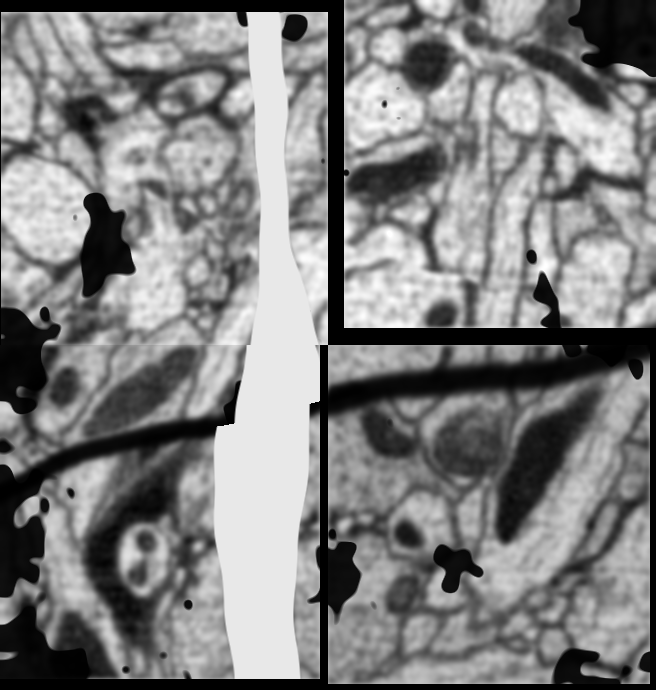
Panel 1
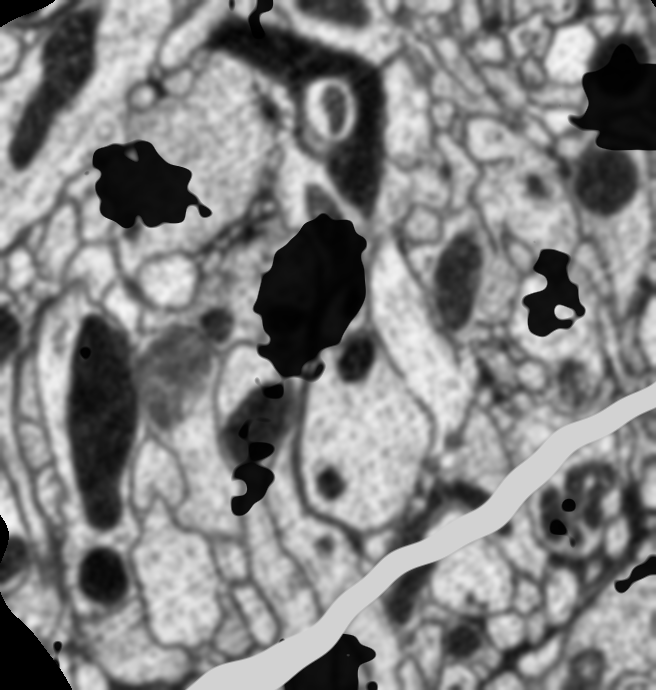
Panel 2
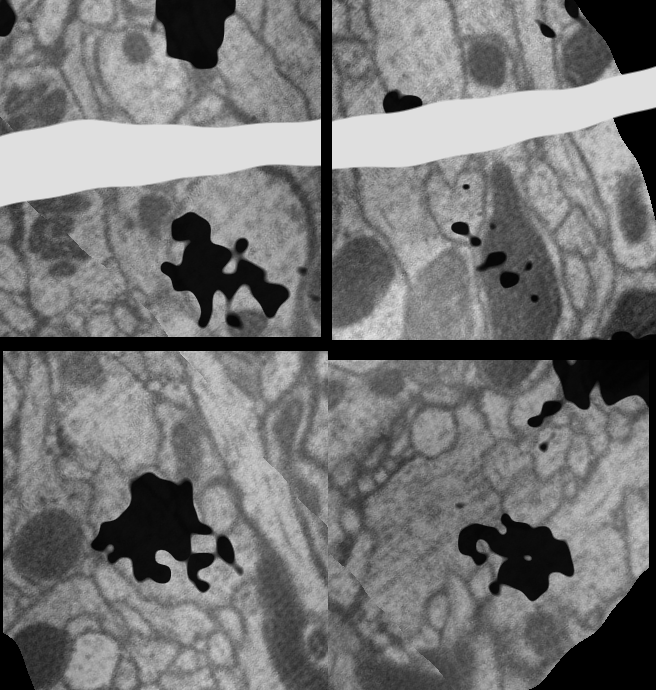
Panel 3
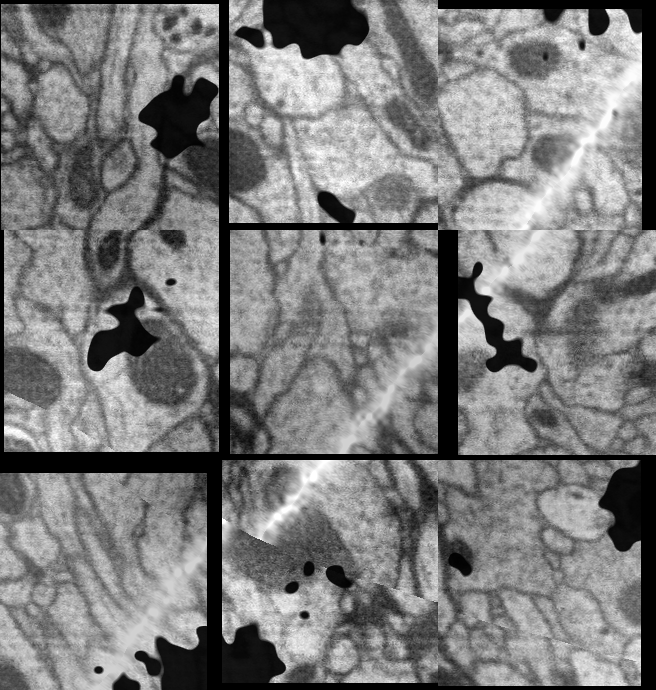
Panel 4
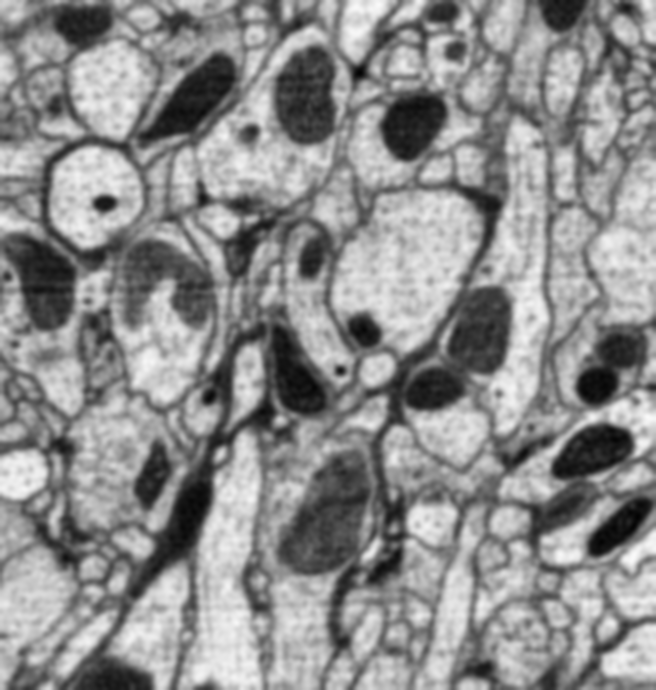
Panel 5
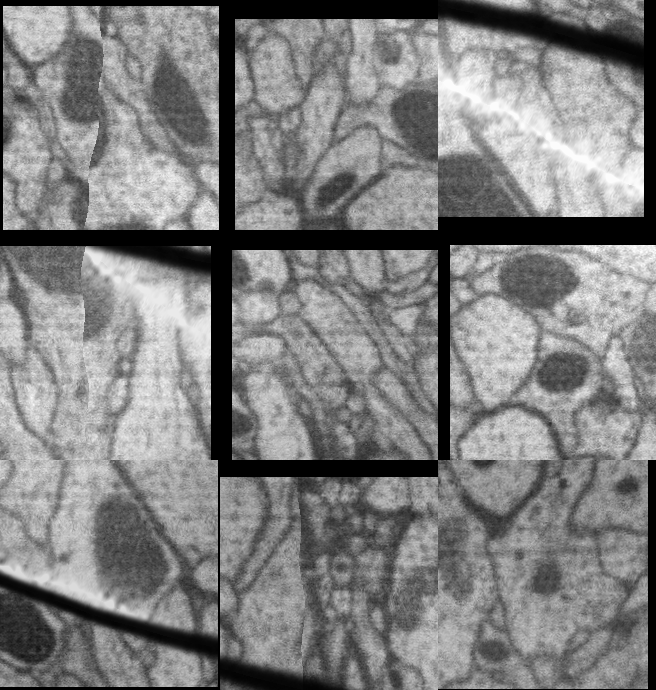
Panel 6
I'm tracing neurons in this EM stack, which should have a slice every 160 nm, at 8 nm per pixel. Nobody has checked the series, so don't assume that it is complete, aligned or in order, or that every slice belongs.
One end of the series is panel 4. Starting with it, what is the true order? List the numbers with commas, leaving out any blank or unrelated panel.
4, 6, 5, 3, 2, 1

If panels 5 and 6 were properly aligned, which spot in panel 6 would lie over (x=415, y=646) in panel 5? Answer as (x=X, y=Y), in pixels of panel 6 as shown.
(x=423, y=377)

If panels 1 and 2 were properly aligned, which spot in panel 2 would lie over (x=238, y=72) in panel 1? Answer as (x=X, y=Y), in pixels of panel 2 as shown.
(x=584, y=577)

